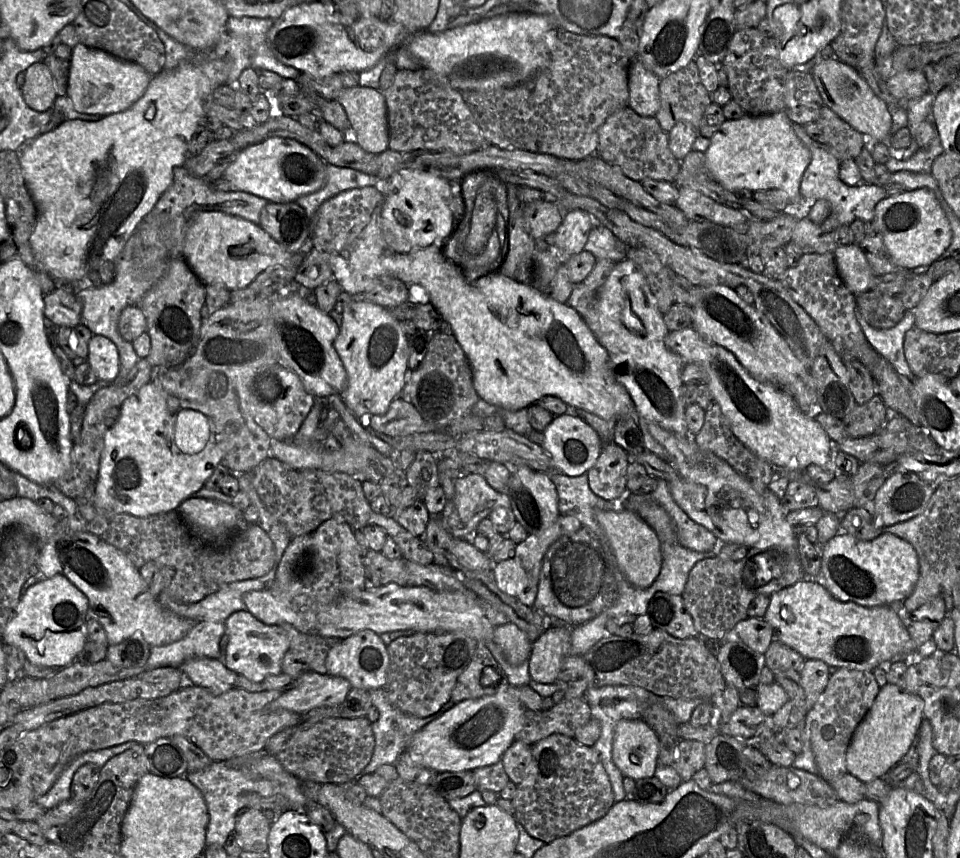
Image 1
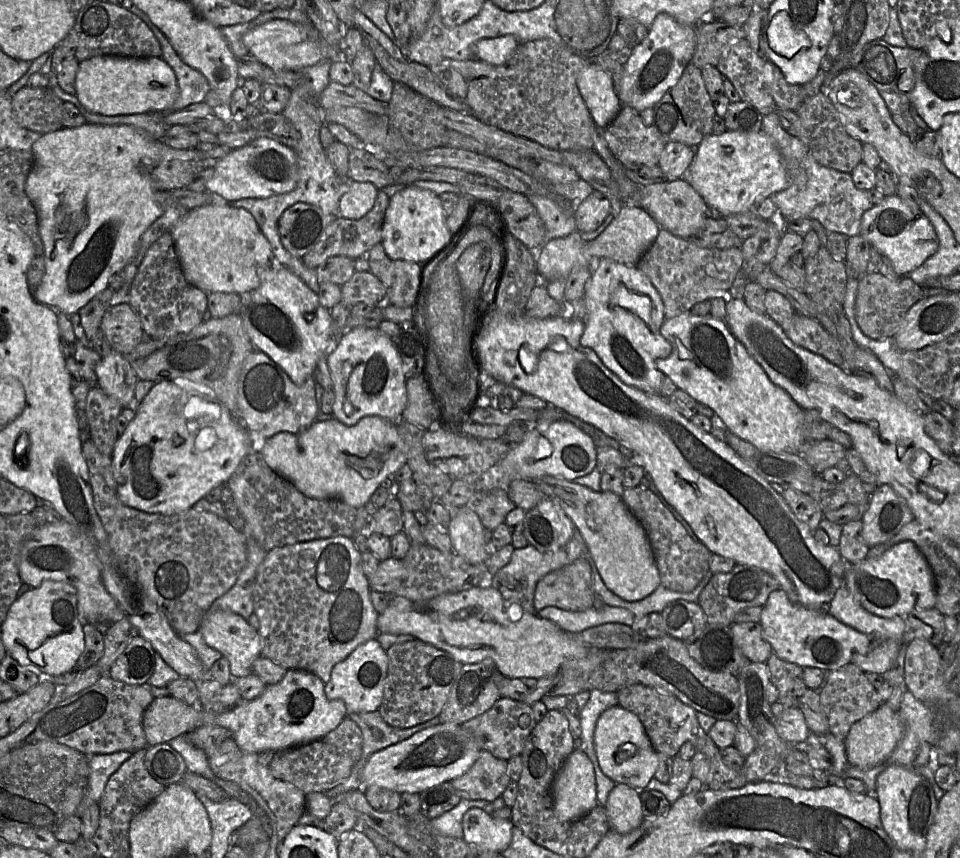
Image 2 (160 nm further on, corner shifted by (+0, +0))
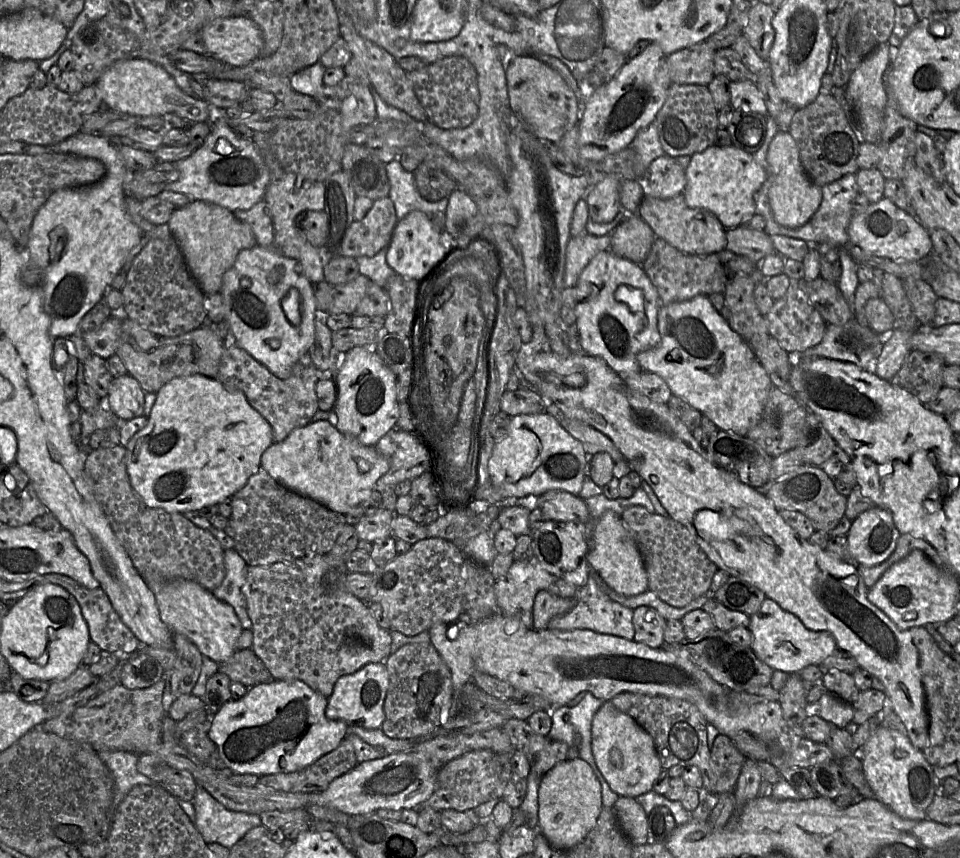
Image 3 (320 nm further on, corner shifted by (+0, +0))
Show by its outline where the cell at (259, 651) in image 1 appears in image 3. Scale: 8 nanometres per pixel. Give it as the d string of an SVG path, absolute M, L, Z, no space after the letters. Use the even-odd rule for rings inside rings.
M175 579L171 581L147 581L147 586L153 592L162 622L173 634L182 634L193 642L201 654L217 663L224 663L237 651L236 645L243 627L233 607L217 599L212 592L196 582Z

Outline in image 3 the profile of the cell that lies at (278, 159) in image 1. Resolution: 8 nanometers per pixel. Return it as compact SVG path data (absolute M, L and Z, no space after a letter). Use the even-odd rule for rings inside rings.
M210 106L210 133L204 144L197 148L189 157L173 162L179 171L179 178L175 182L165 185L166 191L183 193L193 200L201 200L219 205L232 212L247 210L259 202L265 194L269 184L270 174L265 161L252 139L238 138L228 123L226 109Z

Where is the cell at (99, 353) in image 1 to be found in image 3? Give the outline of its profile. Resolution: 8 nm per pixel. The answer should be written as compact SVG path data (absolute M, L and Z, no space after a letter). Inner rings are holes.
M130 374L113 378L108 393L109 408L122 420L142 416L145 393L138 380Z

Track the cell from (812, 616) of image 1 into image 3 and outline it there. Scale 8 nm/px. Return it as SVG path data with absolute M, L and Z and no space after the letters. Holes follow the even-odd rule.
M765 598L760 608L750 616L748 629L752 634L750 649L773 670L788 674L799 673L808 665L818 665L838 648L832 635L825 631L812 631L792 613L783 610L774 600Z

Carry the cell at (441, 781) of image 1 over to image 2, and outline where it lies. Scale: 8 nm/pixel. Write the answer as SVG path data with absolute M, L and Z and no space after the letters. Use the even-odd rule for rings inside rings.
M444 782L420 793L421 813L434 820L453 809L461 800L451 782Z

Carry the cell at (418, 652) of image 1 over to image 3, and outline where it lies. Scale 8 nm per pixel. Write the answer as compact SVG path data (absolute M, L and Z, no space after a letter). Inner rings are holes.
M405 644L384 663L388 673L385 720L381 726L384 734L392 739L417 738L441 726L451 706L453 683L448 666L433 645Z

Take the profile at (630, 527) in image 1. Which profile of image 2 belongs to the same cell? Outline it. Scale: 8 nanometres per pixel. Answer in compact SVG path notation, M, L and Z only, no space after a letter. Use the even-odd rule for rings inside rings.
M554 476L531 480L546 497L557 502L584 540L589 556L609 590L635 602L649 596L660 584L660 574L647 534L620 496L595 492L588 487Z

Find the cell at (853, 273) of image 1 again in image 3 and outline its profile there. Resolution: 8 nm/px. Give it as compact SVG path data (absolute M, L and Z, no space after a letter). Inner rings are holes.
M884 197L852 217L848 234L850 245L861 248L866 254L888 258L894 262L918 261L930 255L933 249L929 231L918 219Z

